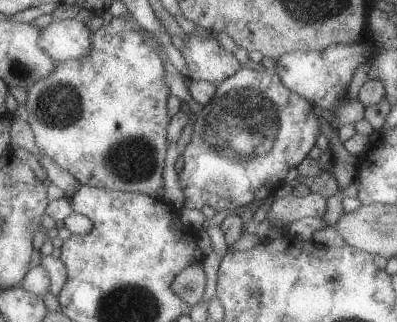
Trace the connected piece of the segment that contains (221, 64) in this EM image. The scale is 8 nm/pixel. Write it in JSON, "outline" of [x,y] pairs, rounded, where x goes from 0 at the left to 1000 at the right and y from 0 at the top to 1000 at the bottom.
{"outline":[[[491,102],[474,109],[463,127],[466,152],[453,165],[471,202],[471,233],[484,252],[516,248],[552,261],[569,239],[597,227],[602,189],[547,127],[496,115]]]}

